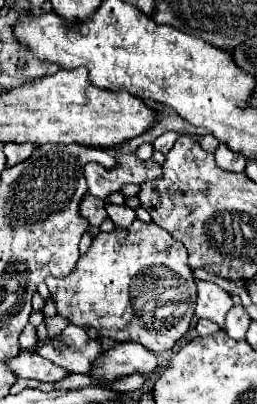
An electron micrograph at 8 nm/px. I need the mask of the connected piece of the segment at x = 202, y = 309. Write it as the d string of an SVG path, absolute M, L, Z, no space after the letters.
M198 281L198 301L196 301L196 317L198 319L210 319L222 331L226 331L224 317L230 307L232 307L232 299L230 299L228 291L224 291L216 283Z

